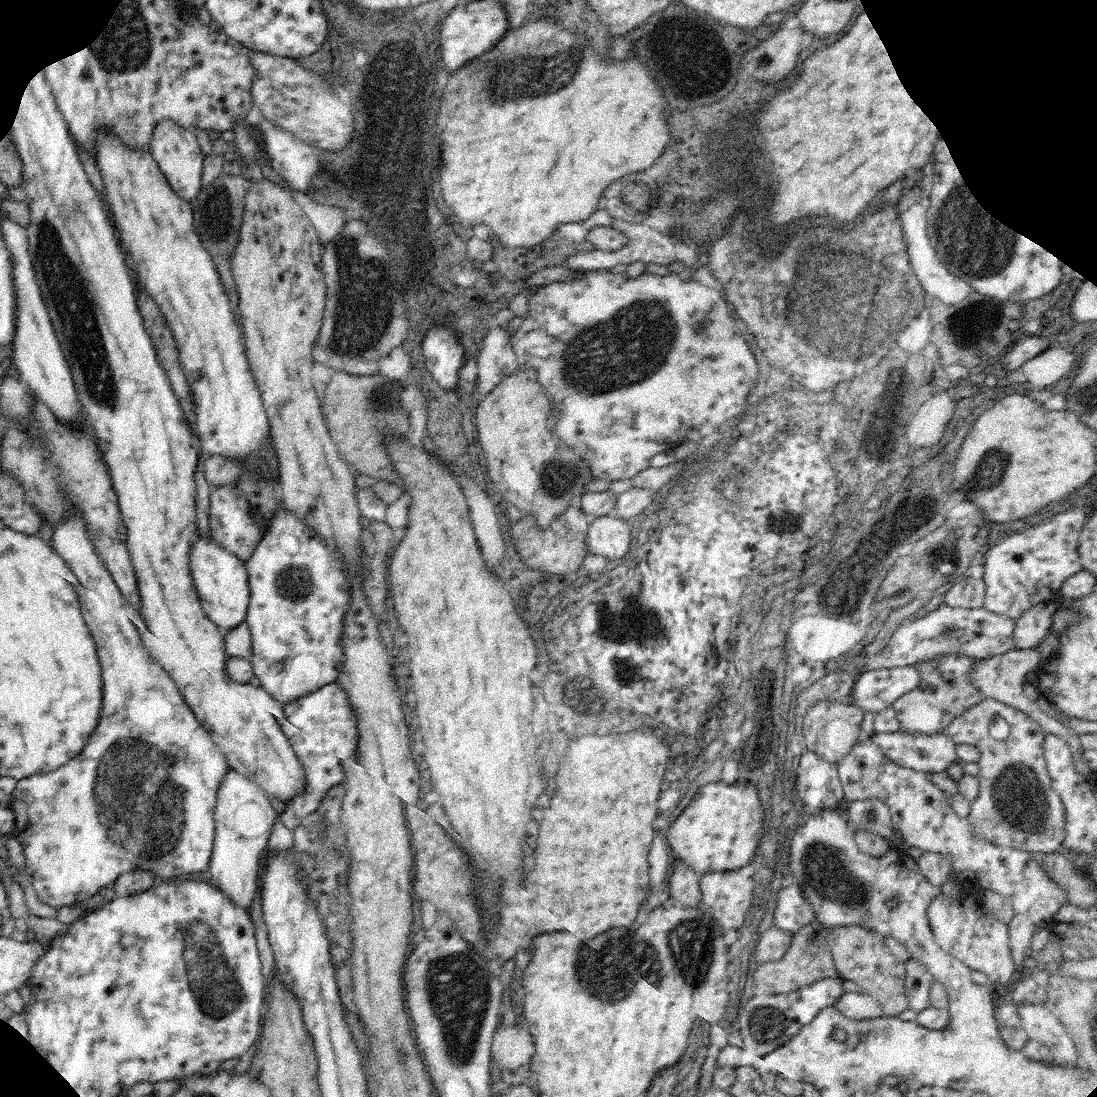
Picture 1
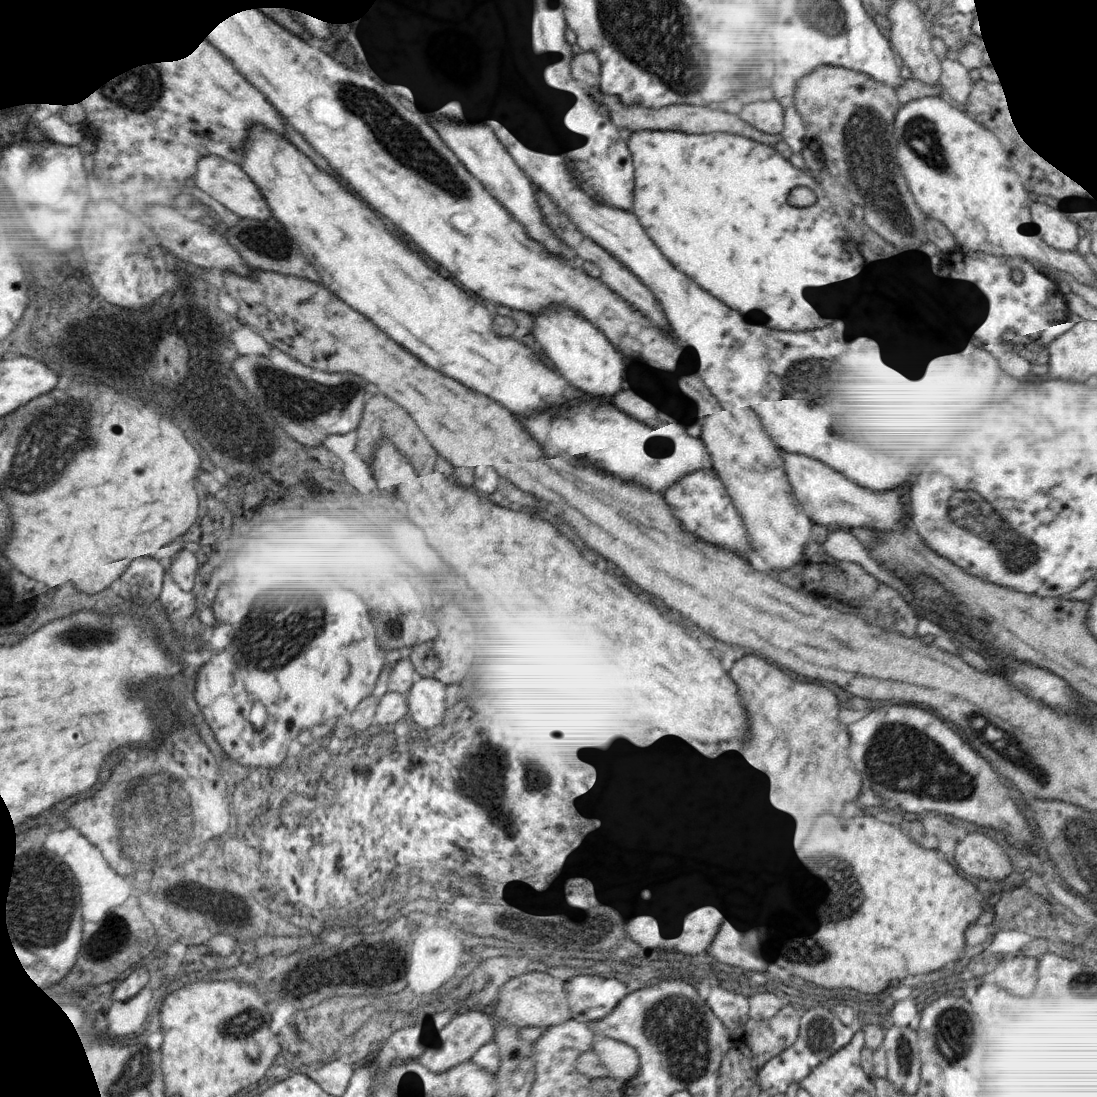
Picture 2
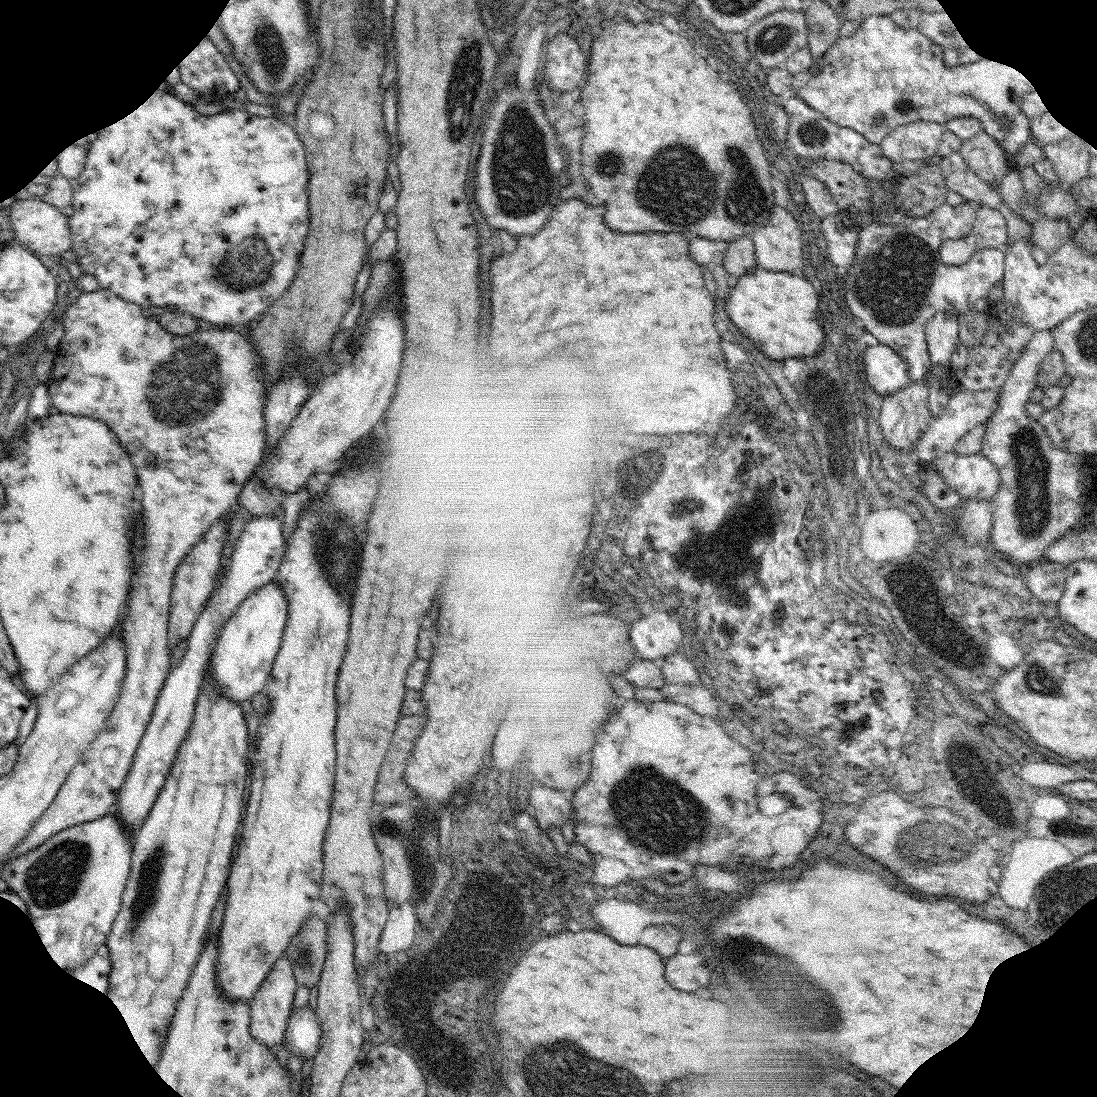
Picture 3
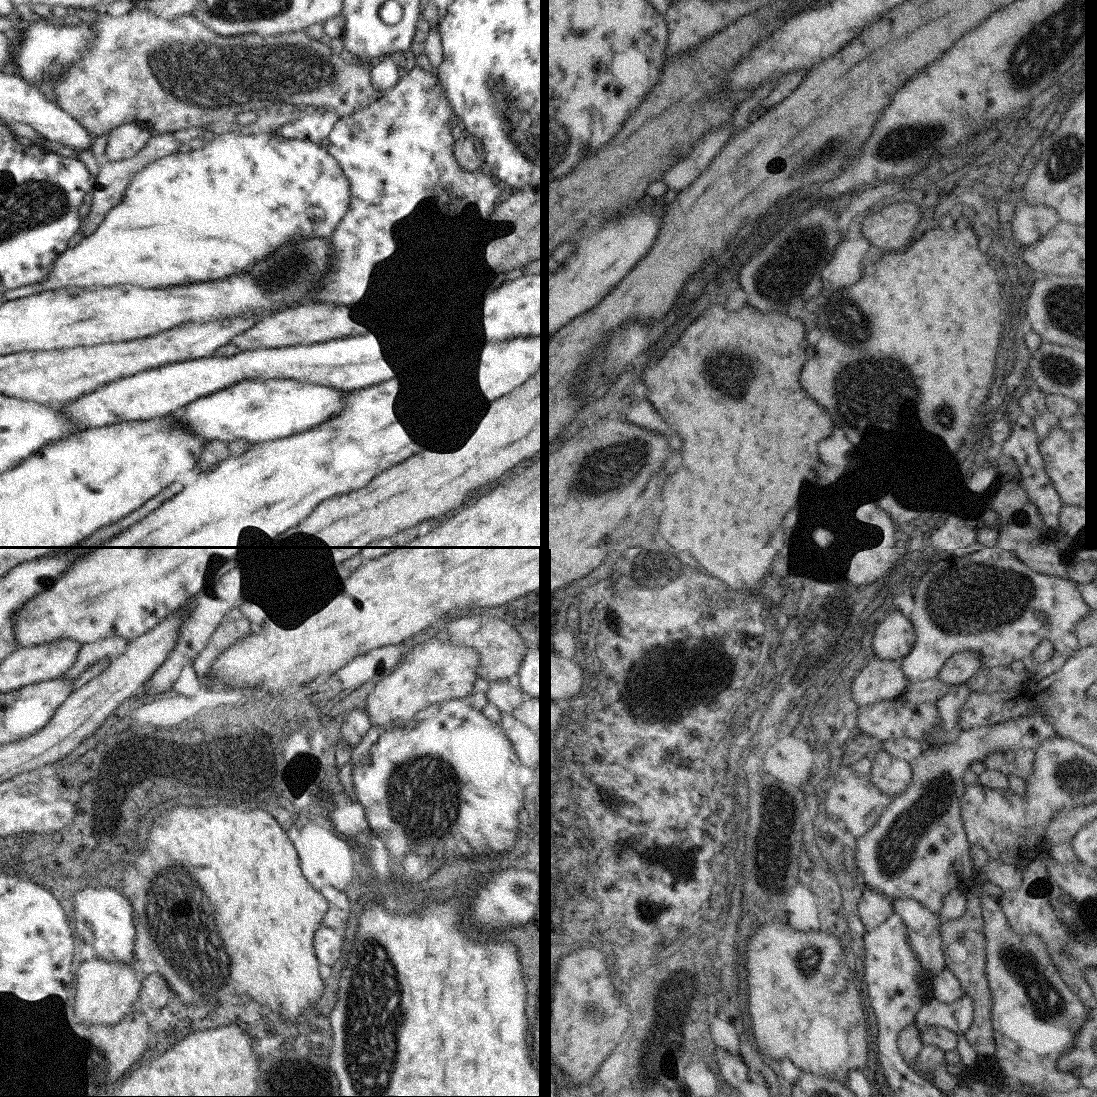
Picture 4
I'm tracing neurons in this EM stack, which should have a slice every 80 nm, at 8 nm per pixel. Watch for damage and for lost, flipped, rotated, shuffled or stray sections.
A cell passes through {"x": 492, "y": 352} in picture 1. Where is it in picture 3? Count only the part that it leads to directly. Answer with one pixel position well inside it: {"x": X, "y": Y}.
{"x": 551, "y": 808}

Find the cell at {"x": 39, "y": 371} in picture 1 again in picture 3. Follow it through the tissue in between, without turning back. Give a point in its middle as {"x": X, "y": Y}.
{"x": 257, "y": 557}

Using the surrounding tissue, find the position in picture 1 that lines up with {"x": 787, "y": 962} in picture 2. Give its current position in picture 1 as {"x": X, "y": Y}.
{"x": 715, "y": 963}

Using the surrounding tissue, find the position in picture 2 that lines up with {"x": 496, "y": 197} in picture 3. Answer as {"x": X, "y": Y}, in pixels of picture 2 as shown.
{"x": 903, "y": 731}

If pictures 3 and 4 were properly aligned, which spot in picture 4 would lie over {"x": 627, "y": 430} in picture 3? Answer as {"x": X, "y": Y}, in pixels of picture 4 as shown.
{"x": 660, "y": 533}

